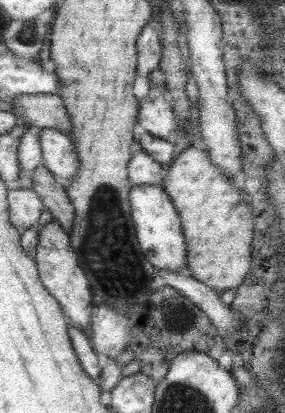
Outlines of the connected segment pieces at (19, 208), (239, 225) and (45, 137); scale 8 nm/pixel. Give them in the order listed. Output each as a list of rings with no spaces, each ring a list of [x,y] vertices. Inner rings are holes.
[[[8,189],[6,192],[8,219],[17,232],[37,225],[43,206],[40,198],[29,189]]]
[[[192,144],[181,151],[163,172],[163,190],[177,211],[185,241],[186,272],[217,294],[235,288],[245,276],[250,264],[250,242],[255,213],[248,208],[241,188],[232,185],[224,172],[211,164],[200,144]]]
[[[40,128],[38,132],[41,165],[62,185],[75,174],[76,154],[67,133],[52,128]]]

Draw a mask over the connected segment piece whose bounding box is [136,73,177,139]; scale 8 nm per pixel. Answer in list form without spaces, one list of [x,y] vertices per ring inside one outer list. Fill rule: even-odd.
[[[149,73],[145,82],[151,82],[147,96],[138,104],[136,118],[139,126],[151,136],[166,139],[167,134],[176,127],[176,116],[169,104],[163,100],[166,91],[162,82],[157,82]]]

